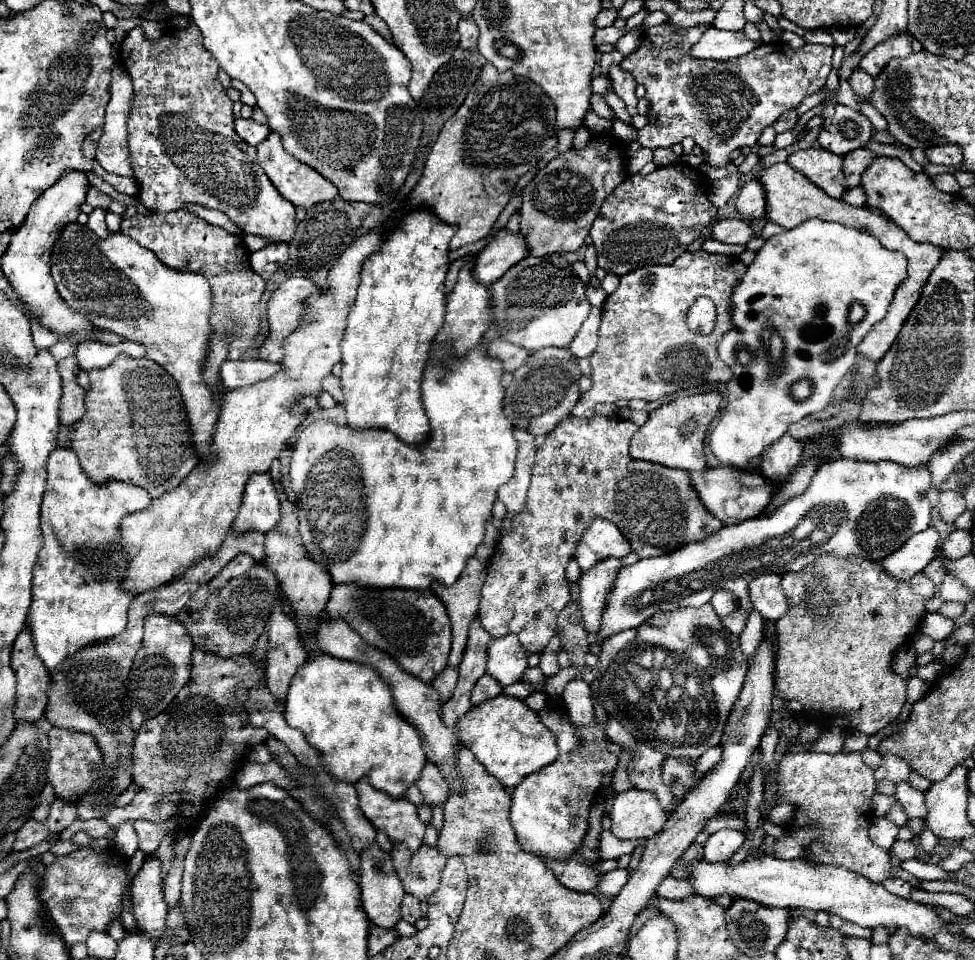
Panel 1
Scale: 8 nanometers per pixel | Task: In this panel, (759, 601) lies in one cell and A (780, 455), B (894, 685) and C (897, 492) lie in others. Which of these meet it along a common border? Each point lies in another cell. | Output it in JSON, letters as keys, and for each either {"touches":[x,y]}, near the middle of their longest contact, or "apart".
{"A":"apart","B":{"touches":[786,599]},"C":{"touches":[755,577]}}

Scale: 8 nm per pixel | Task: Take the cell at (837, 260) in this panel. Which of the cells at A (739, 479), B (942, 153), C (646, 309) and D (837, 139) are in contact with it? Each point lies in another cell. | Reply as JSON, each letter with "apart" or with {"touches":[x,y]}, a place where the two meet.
{"A":{"touches":[734,467]},"B":"apart","C":{"touches":[729,329]},"D":"apart"}

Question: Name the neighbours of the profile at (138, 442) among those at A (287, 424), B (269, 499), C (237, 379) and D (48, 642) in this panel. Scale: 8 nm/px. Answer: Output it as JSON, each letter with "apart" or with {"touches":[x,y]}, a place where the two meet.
{"A":{"touches":[179,483]},"B":"apart","C":"apart","D":{"touches":[110,480]}}

